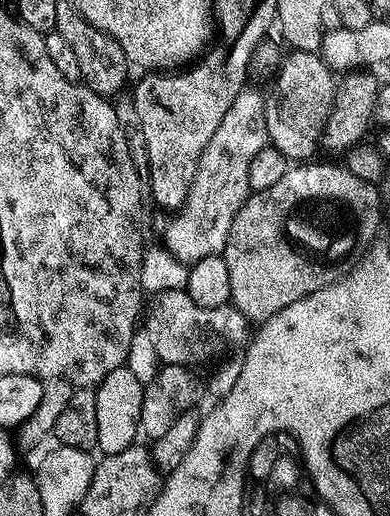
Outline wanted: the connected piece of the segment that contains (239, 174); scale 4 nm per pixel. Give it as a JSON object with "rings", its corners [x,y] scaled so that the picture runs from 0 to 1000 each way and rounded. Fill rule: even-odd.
{"rings":[[[626,176],[605,184],[605,200],[585,207],[554,262],[518,295],[503,339],[487,355],[474,384],[426,444],[426,484],[385,481],[367,492],[362,552],[379,568],[436,560],[469,560],[479,548],[485,516],[513,502],[577,492],[585,455],[595,448],[600,419],[641,380],[636,316],[656,293],[690,275],[682,244],[682,205],[674,182]],[[459,506],[469,506],[467,514]]]}

